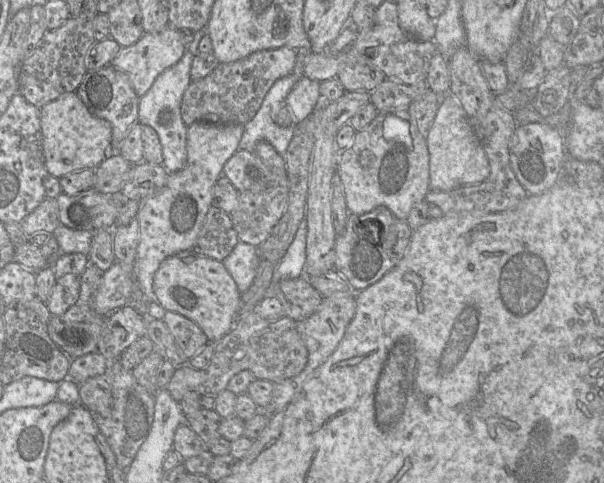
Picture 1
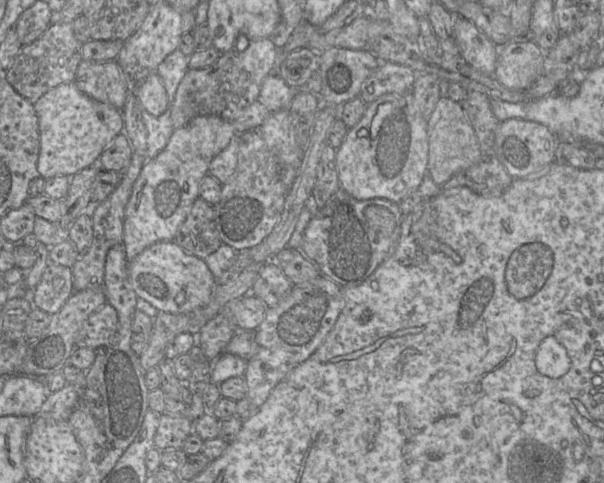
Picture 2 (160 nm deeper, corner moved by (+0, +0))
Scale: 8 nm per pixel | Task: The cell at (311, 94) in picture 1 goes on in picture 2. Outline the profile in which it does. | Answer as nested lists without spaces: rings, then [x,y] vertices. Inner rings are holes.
[[[269,74],[262,83],[257,101],[270,112],[289,109],[300,89],[289,86],[280,76]]]

